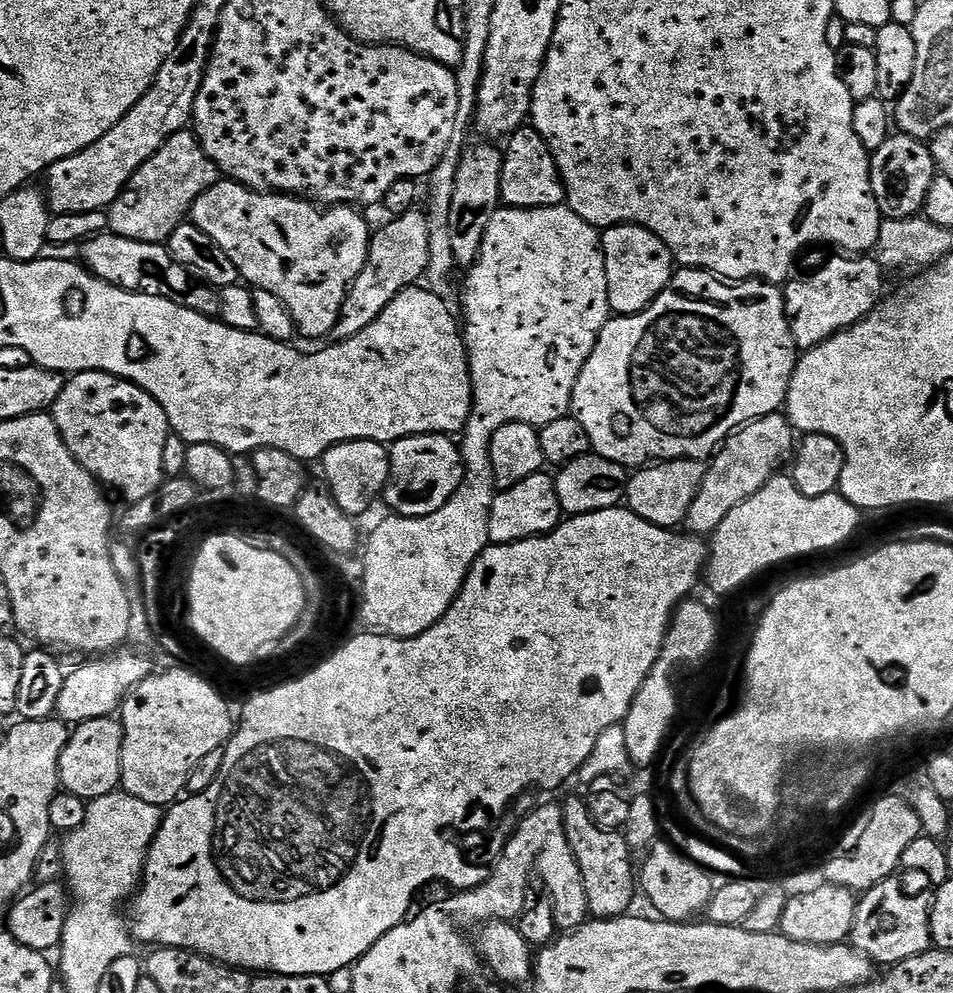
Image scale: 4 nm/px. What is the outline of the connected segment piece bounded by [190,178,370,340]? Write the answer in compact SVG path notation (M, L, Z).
M220 178L196 199L190 213L190 220L206 234L210 234L210 238L214 238L214 242L218 242L218 246L222 246L222 250L226 250L226 258L230 258L230 262L234 262L234 266L240 272L241 281L247 282L253 289L261 288L270 294L274 294L288 307L292 321L296 323L296 331L301 337L304 335L308 340L320 340L323 336L325 338L331 337L334 326L338 322L338 314L342 310L342 302L348 293L348 287L354 282L354 278L358 278L358 274L368 257L370 227L368 228L367 222L356 212L359 211L352 206L317 206L313 201L298 196L273 194L271 191L258 192L247 188L245 184L237 184L235 180Z

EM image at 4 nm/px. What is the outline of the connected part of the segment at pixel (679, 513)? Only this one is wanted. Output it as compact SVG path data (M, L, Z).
M661 460L633 471L626 480L626 507L659 528L679 529L702 486L704 460Z

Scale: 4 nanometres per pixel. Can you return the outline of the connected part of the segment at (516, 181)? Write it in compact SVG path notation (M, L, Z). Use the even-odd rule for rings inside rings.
M521 126L503 145L504 165L500 175L500 199L510 208L549 208L565 203L564 180L547 142L531 126Z

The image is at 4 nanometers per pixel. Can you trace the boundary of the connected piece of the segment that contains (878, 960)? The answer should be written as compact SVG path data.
M893 878L876 884L859 897L856 906L850 943L877 965L901 964L903 960L920 956L933 947L930 930L932 896L907 896L898 880Z

